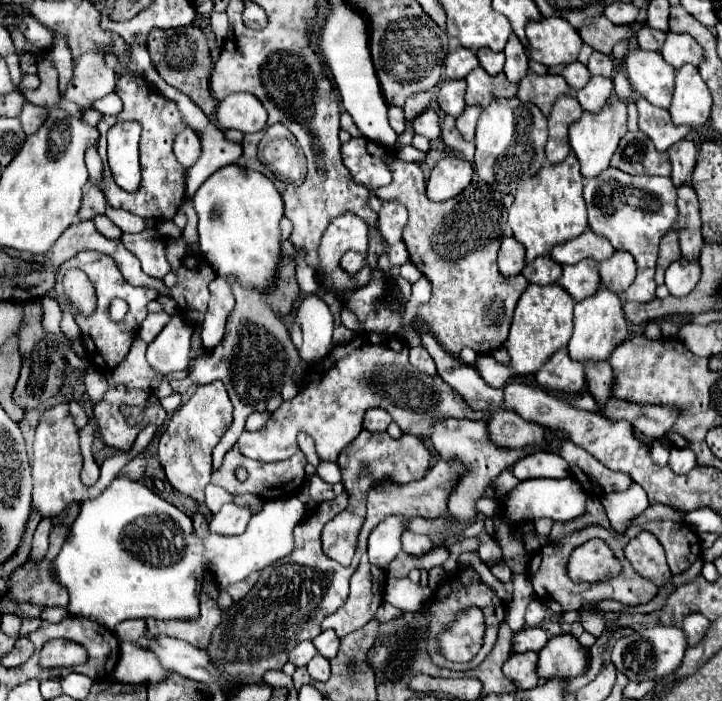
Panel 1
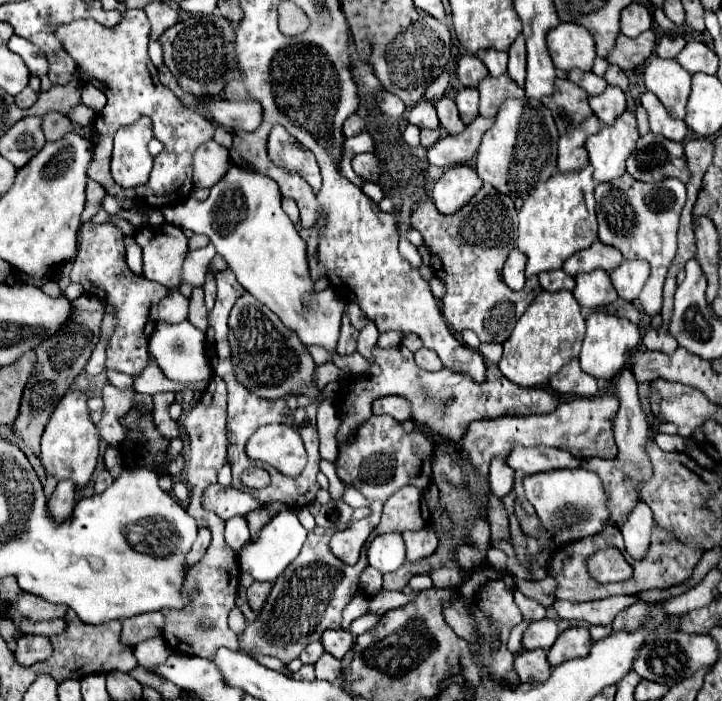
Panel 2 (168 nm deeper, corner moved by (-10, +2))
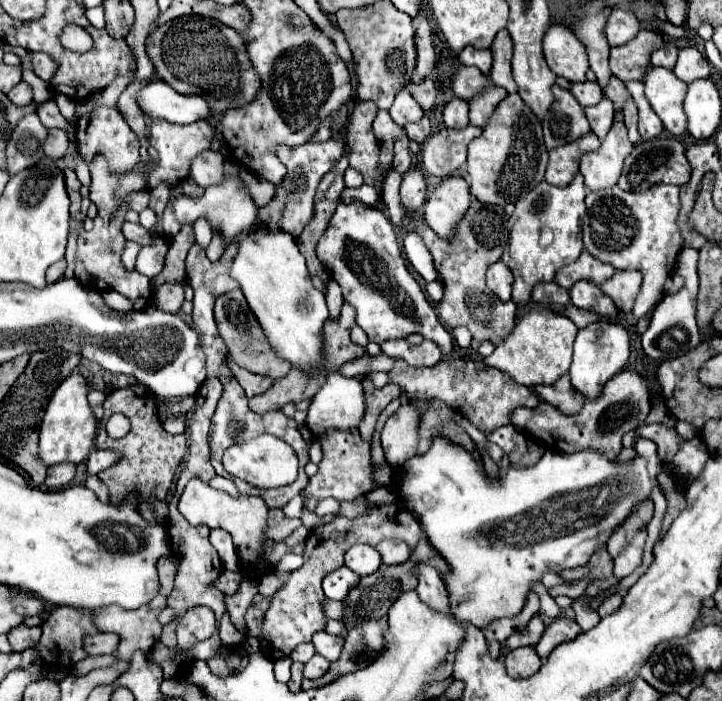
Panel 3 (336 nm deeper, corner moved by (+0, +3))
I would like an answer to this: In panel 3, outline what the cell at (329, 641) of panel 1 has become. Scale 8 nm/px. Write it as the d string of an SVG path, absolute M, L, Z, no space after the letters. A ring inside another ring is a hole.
M317 632L313 636L313 646L317 650L317 654L325 656L327 660L337 660L339 654L341 654L341 648L343 648L343 638L341 636L333 636L333 634L327 634L327 632Z

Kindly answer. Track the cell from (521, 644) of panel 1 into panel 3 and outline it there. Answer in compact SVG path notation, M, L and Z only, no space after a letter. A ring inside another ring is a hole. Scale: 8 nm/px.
M533 616L533 618L529 620L529 624L527 624L523 630L511 634L511 636L507 638L505 644L507 644L511 650L515 650L515 648L523 648L523 646L535 646L535 644L539 642L543 630L545 630L543 620L541 620L539 616Z

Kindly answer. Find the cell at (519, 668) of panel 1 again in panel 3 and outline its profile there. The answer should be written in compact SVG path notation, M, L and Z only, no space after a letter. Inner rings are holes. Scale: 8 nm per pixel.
M517 648L505 654L505 668L511 678L531 678L541 668L535 648Z

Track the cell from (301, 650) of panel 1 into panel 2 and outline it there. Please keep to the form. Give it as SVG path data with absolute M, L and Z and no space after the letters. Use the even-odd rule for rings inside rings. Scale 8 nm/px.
M315 641L315 643L311 643L307 649L301 651L301 657L299 657L299 659L301 659L303 663L315 663L315 661L323 655L323 651L325 651L325 649L323 649L321 641Z

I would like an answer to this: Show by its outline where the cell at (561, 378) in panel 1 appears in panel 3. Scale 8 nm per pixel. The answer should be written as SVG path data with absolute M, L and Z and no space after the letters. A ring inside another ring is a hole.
M563 374L551 386L535 386L535 392L541 400L557 406L559 410L565 410L565 414L575 414L585 402L585 396L581 396L581 392L577 392L569 382L569 374Z

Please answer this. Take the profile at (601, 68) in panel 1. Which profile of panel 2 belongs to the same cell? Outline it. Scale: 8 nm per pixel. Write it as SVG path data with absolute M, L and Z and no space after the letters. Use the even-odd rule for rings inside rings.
M609 65L607 73L605 73L605 81L607 81L609 85L613 85L613 87L621 87L625 93L627 93L627 89L629 89L629 77L627 77L627 73L621 71L621 69L615 67L615 65Z

